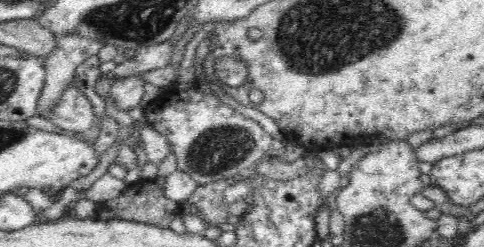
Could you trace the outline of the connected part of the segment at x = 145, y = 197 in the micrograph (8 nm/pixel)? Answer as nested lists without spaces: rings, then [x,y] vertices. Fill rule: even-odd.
[[[158,178],[156,181],[139,179],[136,187],[127,186],[119,197],[99,204],[95,216],[103,221],[127,220],[169,227],[181,205],[164,194]]]

